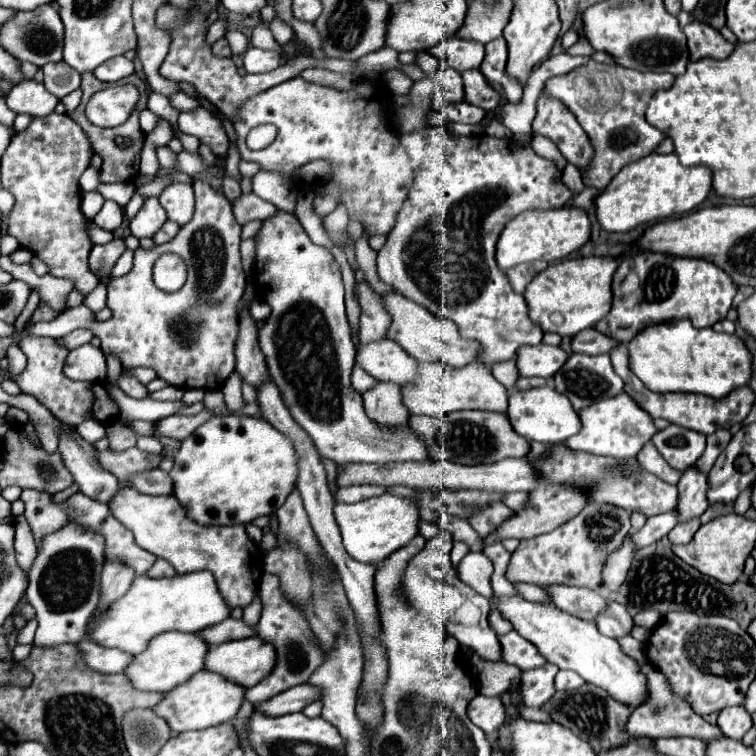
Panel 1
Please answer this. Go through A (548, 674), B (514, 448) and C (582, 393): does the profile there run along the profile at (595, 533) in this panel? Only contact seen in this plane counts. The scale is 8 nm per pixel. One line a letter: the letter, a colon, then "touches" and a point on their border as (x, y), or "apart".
A: apart
B: apart
C: apart

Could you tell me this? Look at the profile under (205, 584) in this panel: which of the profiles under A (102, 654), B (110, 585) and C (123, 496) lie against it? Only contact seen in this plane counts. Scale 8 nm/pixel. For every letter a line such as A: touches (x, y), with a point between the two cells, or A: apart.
A: touches (110, 647)
B: touches (119, 598)
C: touches (215, 583)

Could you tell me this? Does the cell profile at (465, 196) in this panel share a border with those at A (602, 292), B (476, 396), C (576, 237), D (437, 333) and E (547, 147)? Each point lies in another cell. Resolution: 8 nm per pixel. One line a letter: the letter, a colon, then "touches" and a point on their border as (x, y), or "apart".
A: touches (530, 315)
B: touches (483, 362)
C: touches (507, 222)
D: touches (441, 319)
E: touches (546, 159)

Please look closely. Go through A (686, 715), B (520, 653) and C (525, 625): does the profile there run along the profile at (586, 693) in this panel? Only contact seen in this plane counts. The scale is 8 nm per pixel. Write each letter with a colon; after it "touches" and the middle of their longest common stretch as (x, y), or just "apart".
A: touches (624, 725)
B: apart
C: touches (608, 693)

